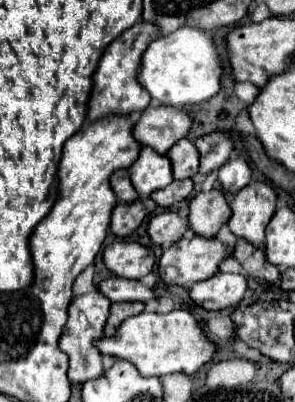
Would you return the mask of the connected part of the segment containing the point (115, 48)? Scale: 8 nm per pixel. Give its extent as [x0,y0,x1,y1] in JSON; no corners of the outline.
[87,20,159,122]

